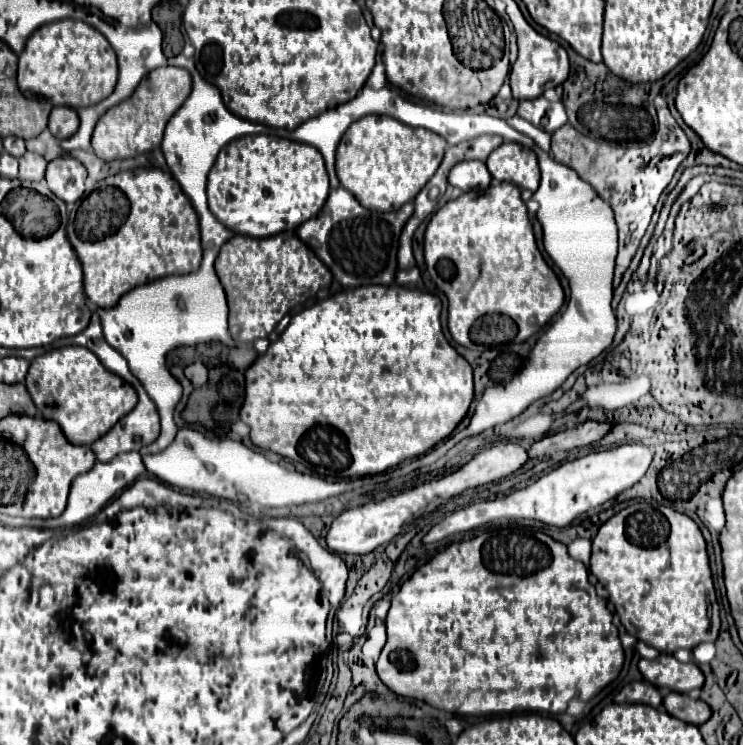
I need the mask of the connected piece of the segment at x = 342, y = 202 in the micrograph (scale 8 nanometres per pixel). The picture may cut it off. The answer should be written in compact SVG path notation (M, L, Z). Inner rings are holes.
M336 188L330 192L330 198L320 214L298 226L298 236L328 266L342 288L356 288L364 284L390 286L396 282L398 272L400 234L412 214L414 202L408 202L398 212L374 212L360 206L346 188Z

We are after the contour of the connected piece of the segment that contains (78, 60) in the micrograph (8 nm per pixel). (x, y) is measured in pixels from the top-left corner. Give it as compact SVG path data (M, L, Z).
M58 20L52 24L40 26L30 38L20 54L18 60L18 88L20 92L28 98L32 96L42 96L46 98L52 106L70 106L70 108L80 108L80 106L92 106L102 102L114 92L118 78L118 66L116 66L116 54L110 48L108 40L92 26L80 20Z

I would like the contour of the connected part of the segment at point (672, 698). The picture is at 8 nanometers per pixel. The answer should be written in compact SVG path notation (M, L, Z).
M670 692L664 698L664 708L668 714L694 726L704 724L712 716L712 710L710 706L706 706L706 702L694 700L688 694L680 694L680 692Z

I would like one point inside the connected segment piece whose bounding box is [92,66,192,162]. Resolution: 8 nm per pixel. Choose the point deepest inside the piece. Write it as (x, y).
(136, 125)

